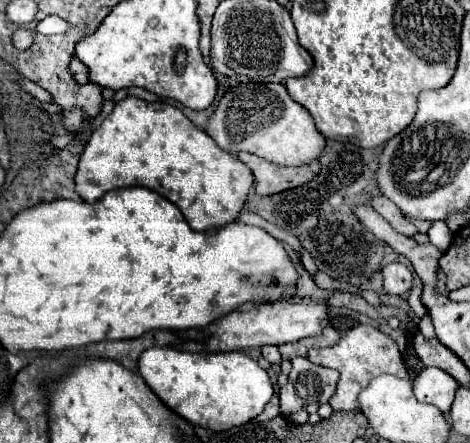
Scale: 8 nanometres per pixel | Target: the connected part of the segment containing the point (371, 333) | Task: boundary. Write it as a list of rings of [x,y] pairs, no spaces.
[[[359,324],[359,326],[353,326],[351,330],[347,330],[339,338],[339,342],[333,346],[311,348],[307,358],[319,366],[329,366],[329,368],[339,370],[341,378],[339,378],[335,394],[329,400],[329,404],[335,410],[359,410],[359,404],[357,404],[359,392],[371,382],[371,378],[375,378],[379,374],[393,374],[393,376],[409,378],[397,344],[387,334],[383,334],[379,328],[365,326],[365,324]]]

